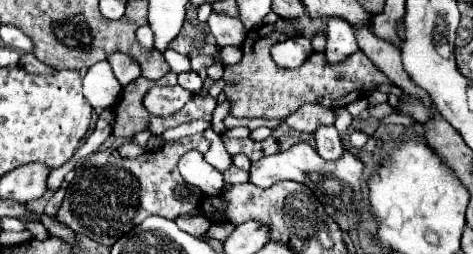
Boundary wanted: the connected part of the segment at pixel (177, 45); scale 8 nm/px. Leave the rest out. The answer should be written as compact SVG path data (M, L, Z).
M188 19L184 21L184 27L180 29L180 35L168 45L170 49L188 55L194 49L200 49L206 45L206 31L202 31L200 25L192 25Z

